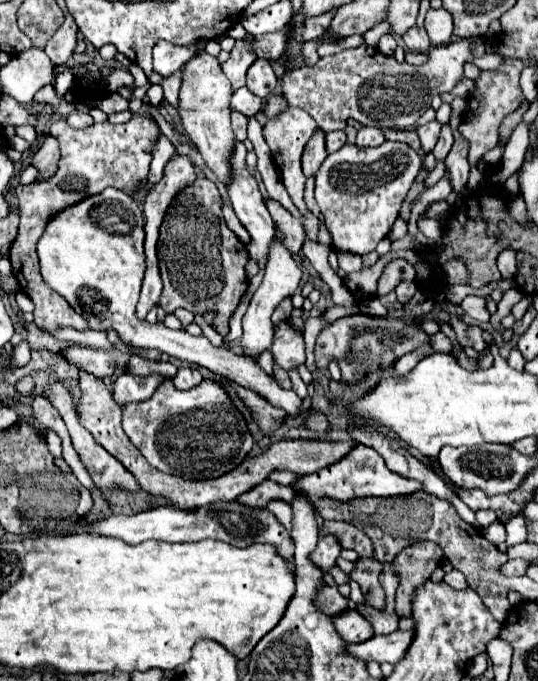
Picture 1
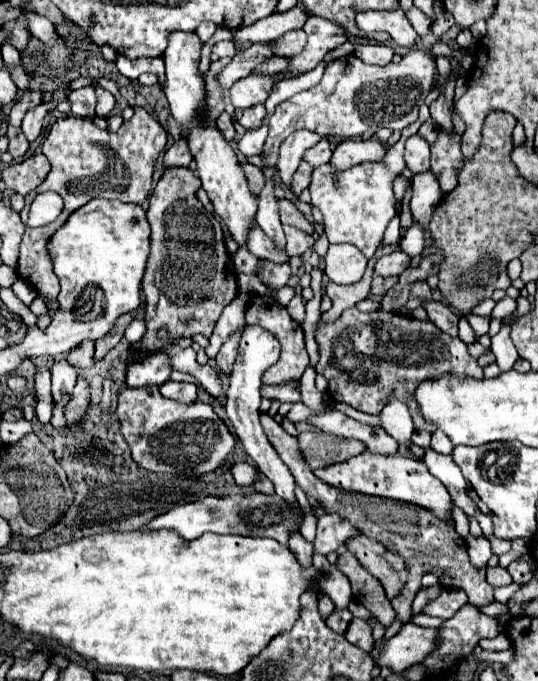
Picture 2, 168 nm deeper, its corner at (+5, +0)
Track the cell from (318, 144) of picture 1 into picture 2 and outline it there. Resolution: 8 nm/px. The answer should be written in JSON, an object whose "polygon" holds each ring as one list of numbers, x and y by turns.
{"polygon":[[303,160,303,162,299,164,295,176,293,176,293,192,295,192,297,196,301,194,301,190,305,190,305,188,309,186,309,182,311,182,311,174,313,174,313,168]]}

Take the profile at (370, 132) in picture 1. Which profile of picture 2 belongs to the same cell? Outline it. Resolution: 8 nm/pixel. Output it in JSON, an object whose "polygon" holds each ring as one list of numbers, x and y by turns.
{"polygon":[[375,136,369,140,343,140,333,150,331,164,343,170,343,168,349,168,365,160,381,160,383,152,385,152,385,146]]}

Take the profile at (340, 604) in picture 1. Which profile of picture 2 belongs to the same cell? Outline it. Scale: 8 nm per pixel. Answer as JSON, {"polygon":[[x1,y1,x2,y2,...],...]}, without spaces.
{"polygon":[[335,608,325,622,327,622,327,626,329,626,331,630,335,630,335,632,339,632,339,634,345,634,347,624,349,624,351,618,353,618,353,616,349,616,349,610,347,610,347,608]]}

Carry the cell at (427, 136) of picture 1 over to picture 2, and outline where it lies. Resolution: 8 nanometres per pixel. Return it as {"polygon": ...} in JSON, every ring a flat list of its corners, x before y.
{"polygon":[[413,134,411,138,407,138,407,142,405,142,405,162,407,162,407,168,413,174,429,170,429,142,423,136]]}

